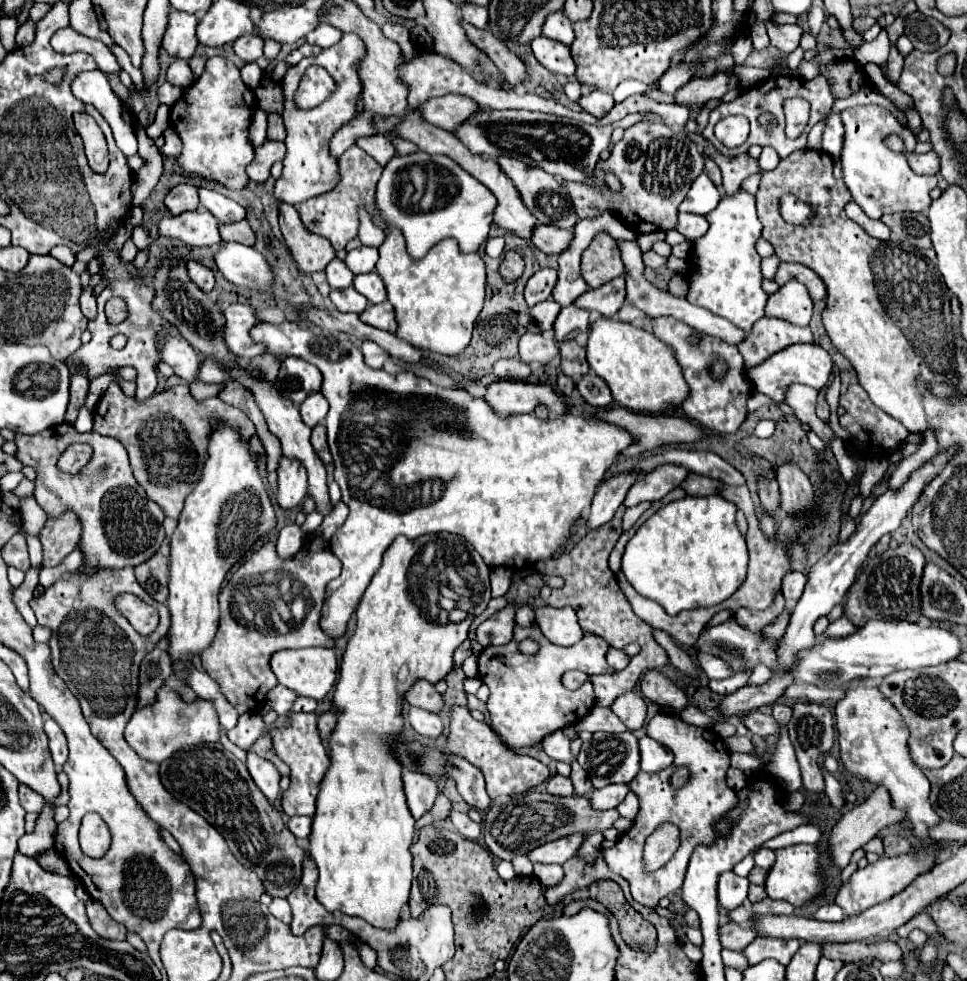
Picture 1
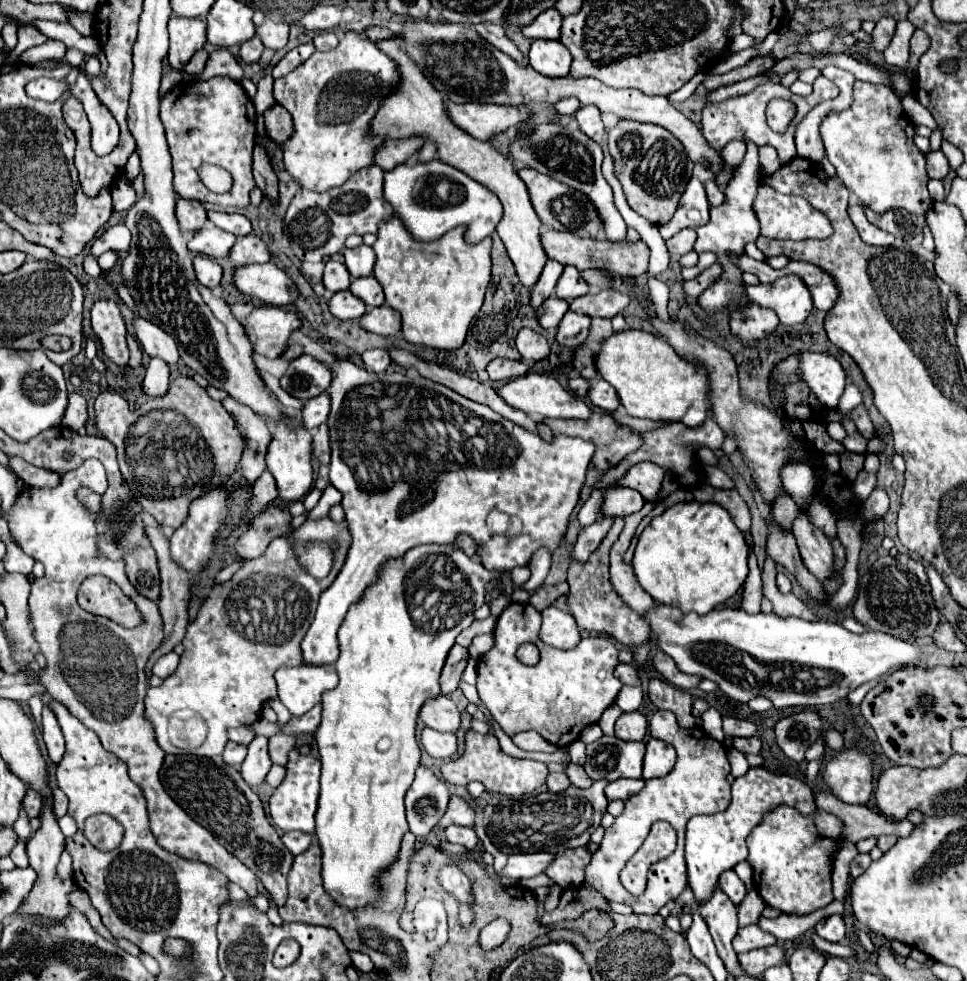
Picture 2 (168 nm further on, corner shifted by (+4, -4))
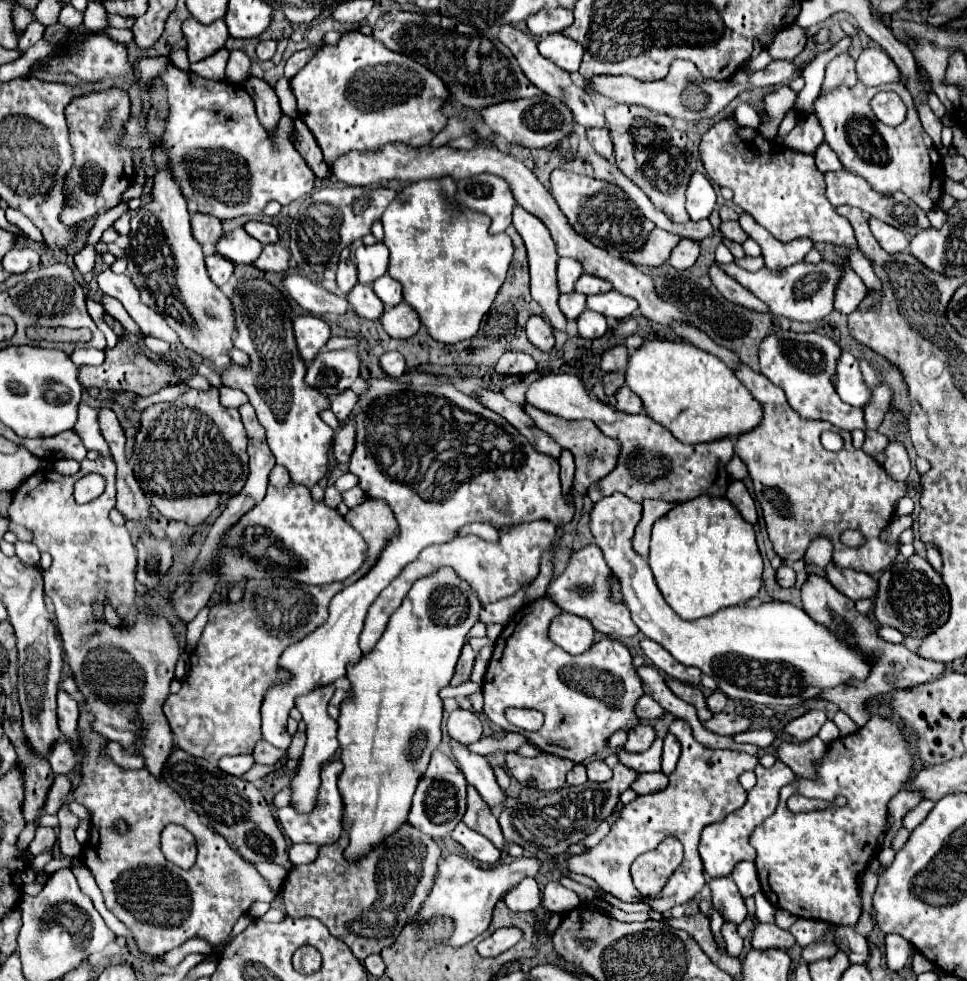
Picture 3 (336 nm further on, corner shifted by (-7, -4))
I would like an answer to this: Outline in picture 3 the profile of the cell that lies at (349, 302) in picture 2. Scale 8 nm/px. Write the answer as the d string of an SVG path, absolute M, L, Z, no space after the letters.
M357 284L349 294L347 294L347 300L349 304L353 306L353 310L363 316L363 318L369 318L369 320L377 320L385 306L381 304L381 300L375 296L373 288L367 286L367 284Z

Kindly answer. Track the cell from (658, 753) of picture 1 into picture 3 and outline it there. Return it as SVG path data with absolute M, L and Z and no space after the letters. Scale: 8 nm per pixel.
M673 734L665 736L665 746L663 746L663 772L671 774L675 770L675 764L681 756L681 744Z

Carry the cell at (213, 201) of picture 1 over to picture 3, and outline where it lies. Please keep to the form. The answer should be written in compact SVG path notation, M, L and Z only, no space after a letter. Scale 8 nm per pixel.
M247 222L243 226L253 238L257 238L261 244L275 244L279 242L279 234L277 234L277 228L273 224L267 224L267 222Z

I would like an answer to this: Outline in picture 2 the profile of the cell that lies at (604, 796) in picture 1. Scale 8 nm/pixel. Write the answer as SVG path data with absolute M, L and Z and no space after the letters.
M616 780L606 786L606 798L610 800L628 800L630 796L638 794L644 788L644 780Z

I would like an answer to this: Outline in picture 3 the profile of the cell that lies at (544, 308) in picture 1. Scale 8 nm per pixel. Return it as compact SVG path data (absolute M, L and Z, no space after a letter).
M569 292L569 294L561 294L559 298L559 306L561 310L565 312L565 316L569 320L577 320L579 314L583 310L587 310L587 304L585 304L585 294L579 294L579 292Z

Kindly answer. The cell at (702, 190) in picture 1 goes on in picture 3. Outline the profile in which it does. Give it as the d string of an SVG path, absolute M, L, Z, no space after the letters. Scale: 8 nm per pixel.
M701 172L691 174L685 196L687 196L687 212L693 222L709 218L709 214L715 208L715 190Z

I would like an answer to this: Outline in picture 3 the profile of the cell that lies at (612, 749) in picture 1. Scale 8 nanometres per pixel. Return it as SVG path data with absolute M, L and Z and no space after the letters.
M657 738L653 742L653 746L649 750L645 750L645 752L641 752L641 754L631 754L631 752L621 750L617 756L621 758L623 764L637 770L639 774L657 772L657 770L661 770L661 748L663 748L663 740Z

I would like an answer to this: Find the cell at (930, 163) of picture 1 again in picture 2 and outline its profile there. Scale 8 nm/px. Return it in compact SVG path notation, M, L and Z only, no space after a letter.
M938 150L938 152L928 152L928 154L926 154L926 172L928 172L930 178L938 178L938 180L942 180L942 178L950 172L948 160L946 160L946 156L942 154L942 150Z

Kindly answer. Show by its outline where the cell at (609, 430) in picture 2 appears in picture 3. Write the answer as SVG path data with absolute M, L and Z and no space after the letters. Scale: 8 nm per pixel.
M523 404L525 412L529 414L529 418L533 418L533 424L537 428L541 428L543 432L547 432L563 450L569 450L575 458L575 482L573 482L573 492L575 494L587 494L587 488L601 480L603 476L607 476L615 464L617 464L617 454L619 454L619 444L617 440L605 436L591 420L561 420L559 416L541 412L539 408L533 408L531 404Z

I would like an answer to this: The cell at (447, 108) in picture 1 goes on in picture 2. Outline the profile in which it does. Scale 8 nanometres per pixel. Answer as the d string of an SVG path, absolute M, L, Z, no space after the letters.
M446 100L446 112L450 112L450 120L454 120L458 128L468 132L476 140L490 140L492 136L506 132L508 128L518 126L528 118L526 110L478 102L450 104L450 100Z

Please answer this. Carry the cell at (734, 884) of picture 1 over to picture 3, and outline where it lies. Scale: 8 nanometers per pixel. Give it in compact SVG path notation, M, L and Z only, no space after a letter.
M739 862L733 872L731 872L731 878L735 880L739 892L743 898L747 896L755 896L761 886L759 886L759 876L757 876L757 868L753 862Z

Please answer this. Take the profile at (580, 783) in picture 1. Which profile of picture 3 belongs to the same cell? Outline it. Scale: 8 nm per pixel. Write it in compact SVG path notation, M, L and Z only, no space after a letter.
M593 760L593 762L587 764L587 776L593 782L605 782L605 780L609 780L613 776L613 772L603 760Z

